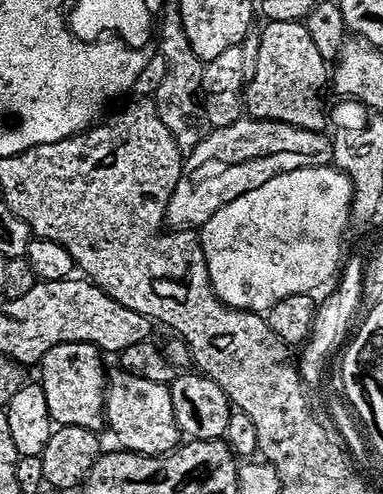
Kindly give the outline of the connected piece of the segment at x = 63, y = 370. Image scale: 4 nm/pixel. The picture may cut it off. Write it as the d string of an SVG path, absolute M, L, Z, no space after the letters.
M59 343L38 364L38 382L43 384L45 402L49 404L52 424L81 425L81 429L98 432L105 423L105 371L99 348L91 343Z

